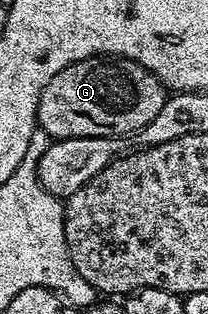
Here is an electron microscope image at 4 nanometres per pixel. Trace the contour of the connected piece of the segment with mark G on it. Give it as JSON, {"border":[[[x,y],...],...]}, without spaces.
{"border":[[[90,56],[49,78],[35,111],[37,128],[52,141],[90,136],[124,138],[149,126],[161,114],[168,95],[168,89],[145,66],[122,58]]]}

